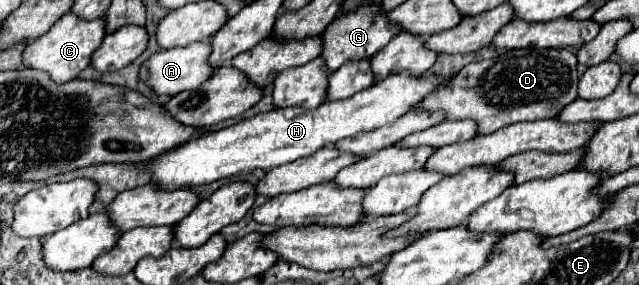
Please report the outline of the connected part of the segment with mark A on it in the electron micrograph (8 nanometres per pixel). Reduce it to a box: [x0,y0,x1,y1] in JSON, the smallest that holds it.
[141,42,213,94]

